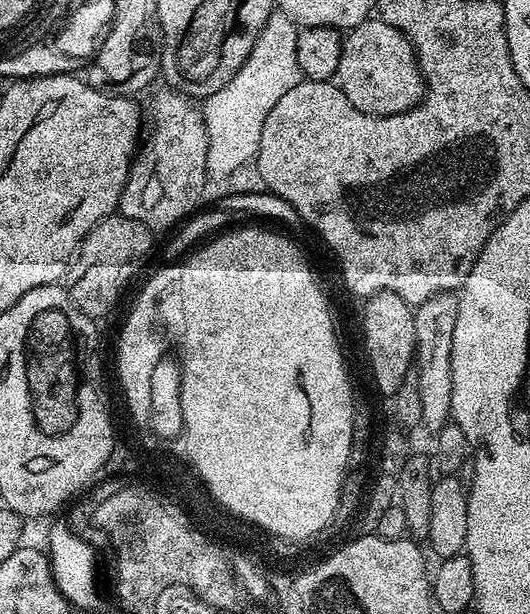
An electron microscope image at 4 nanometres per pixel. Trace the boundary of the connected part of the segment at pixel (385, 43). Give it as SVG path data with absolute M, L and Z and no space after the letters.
M378 16L353 27L343 38L337 85L353 108L375 118L394 119L406 115L422 102L425 93L423 71L419 69L415 47L402 32Z

